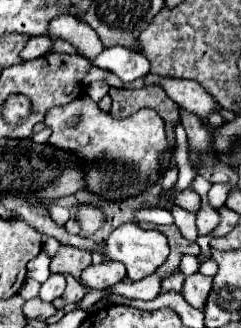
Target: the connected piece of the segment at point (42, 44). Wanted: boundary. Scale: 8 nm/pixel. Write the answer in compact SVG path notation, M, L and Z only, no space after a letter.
M48 36L32 37L20 52L20 58L24 58L24 62L28 62L28 60L43 56L50 51L52 43L52 39Z

